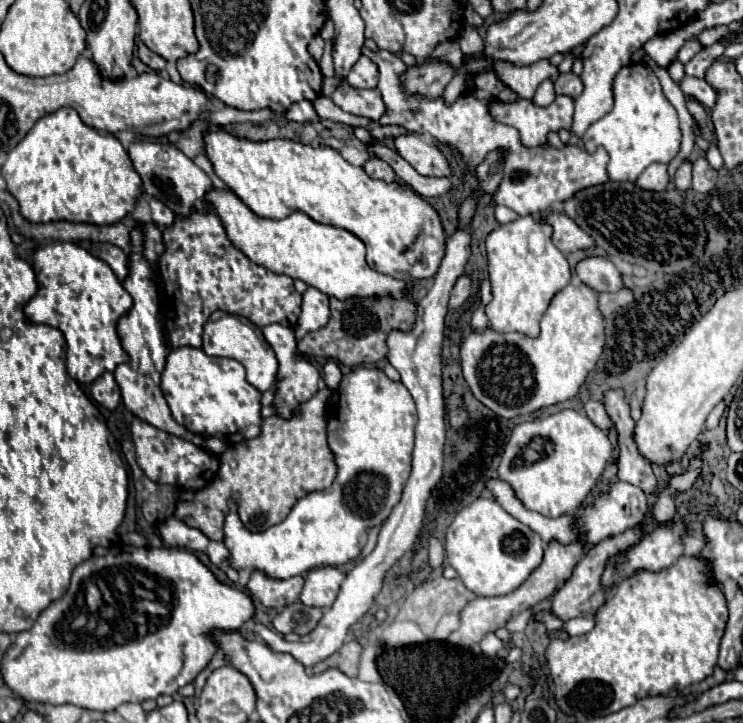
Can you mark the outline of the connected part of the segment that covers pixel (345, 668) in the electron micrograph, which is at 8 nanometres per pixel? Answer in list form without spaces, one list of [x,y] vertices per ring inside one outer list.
[[[347,642],[339,652],[335,652],[327,660],[319,662],[317,666],[313,666],[311,672],[319,674],[319,672],[325,672],[327,668],[339,668],[347,676],[357,676],[359,654],[361,654],[361,646],[357,642]]]

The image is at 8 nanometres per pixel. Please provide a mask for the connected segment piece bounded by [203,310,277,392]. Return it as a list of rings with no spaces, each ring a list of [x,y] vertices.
[[[221,310],[213,312],[203,330],[203,352],[209,356],[229,356],[241,362],[247,370],[247,382],[255,386],[259,392],[265,392],[275,384],[275,376],[277,376],[275,352],[263,338],[261,328],[257,328],[243,316],[233,316]]]

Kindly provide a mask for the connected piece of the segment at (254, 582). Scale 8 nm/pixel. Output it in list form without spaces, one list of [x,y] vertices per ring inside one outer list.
[[[255,570],[247,584],[249,592],[257,596],[267,608],[283,608],[293,604],[303,590],[303,576],[293,576],[287,580],[269,578],[265,572]]]

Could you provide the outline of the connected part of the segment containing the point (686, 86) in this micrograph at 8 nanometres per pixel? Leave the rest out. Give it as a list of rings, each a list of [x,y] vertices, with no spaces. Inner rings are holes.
[[[685,76],[681,80],[681,90],[685,96],[693,96],[695,100],[699,100],[707,110],[711,110],[715,106],[715,100],[717,100],[717,92],[705,82],[705,80],[699,80],[699,78],[691,78],[691,76]]]

